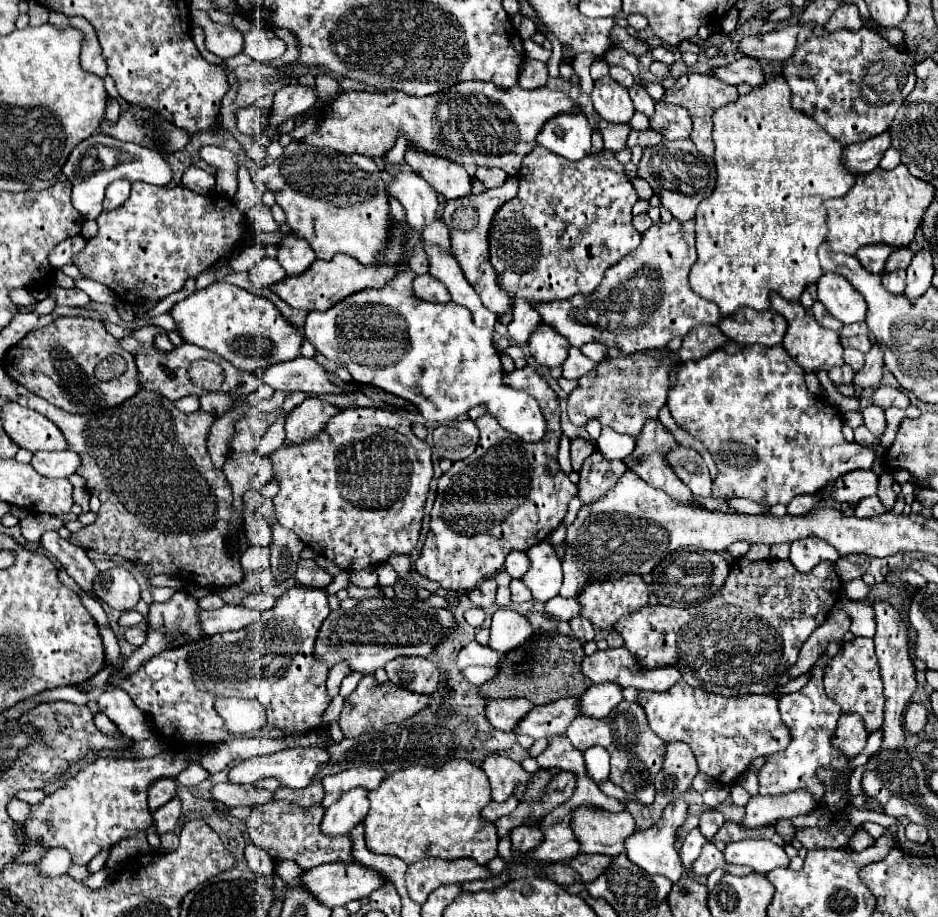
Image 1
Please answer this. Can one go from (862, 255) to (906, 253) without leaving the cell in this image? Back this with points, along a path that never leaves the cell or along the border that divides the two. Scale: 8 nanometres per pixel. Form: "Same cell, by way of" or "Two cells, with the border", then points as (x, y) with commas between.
Two cells, with the border (884, 271), (886, 260), (895, 249)

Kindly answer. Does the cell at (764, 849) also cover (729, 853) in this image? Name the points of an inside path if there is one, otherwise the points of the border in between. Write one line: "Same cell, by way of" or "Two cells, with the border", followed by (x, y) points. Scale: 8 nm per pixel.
Same cell, by way of (756, 849)

